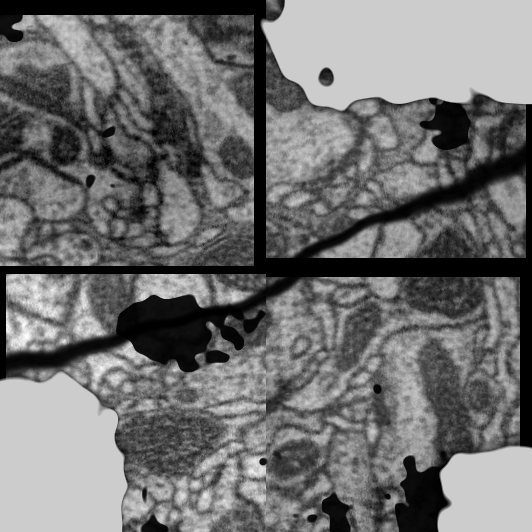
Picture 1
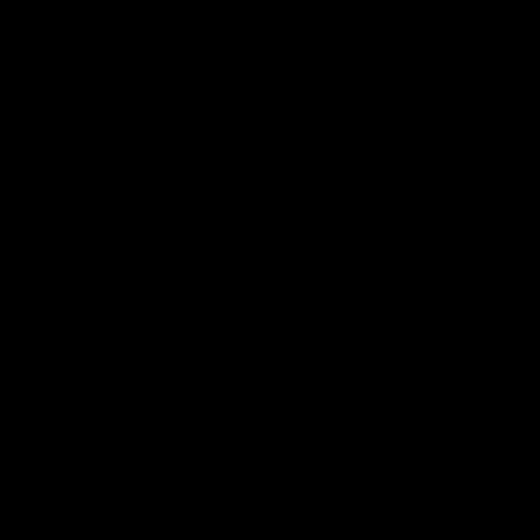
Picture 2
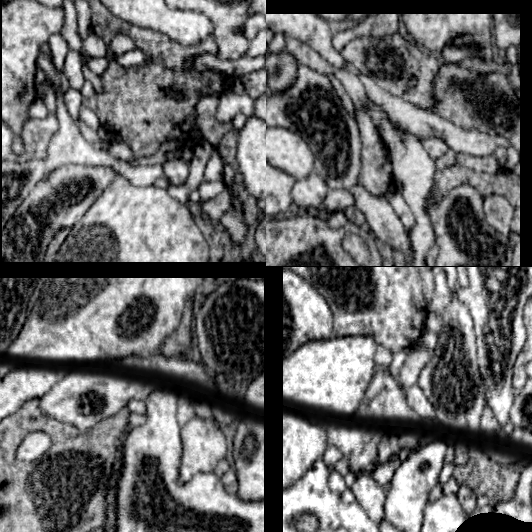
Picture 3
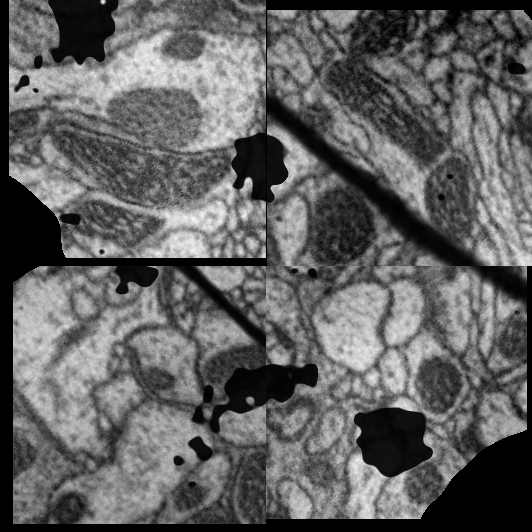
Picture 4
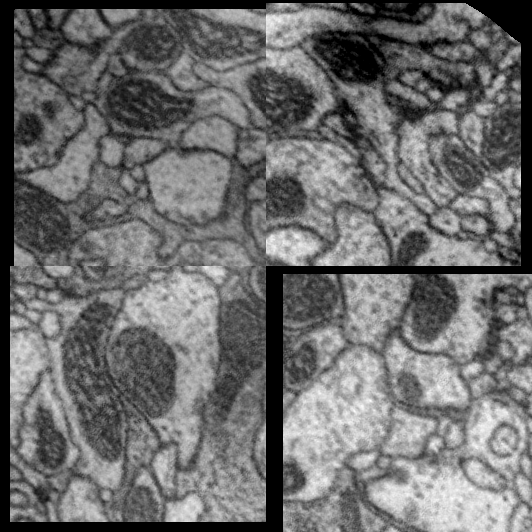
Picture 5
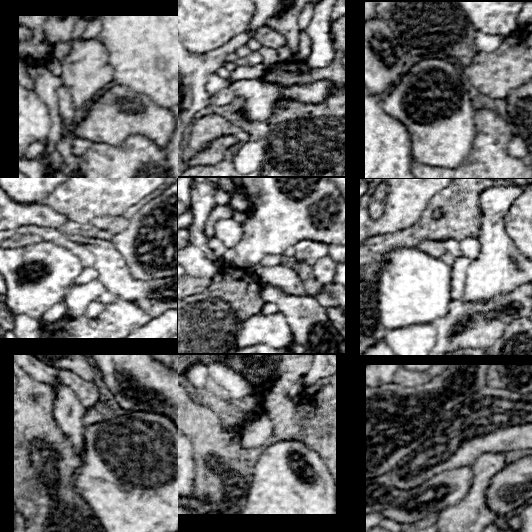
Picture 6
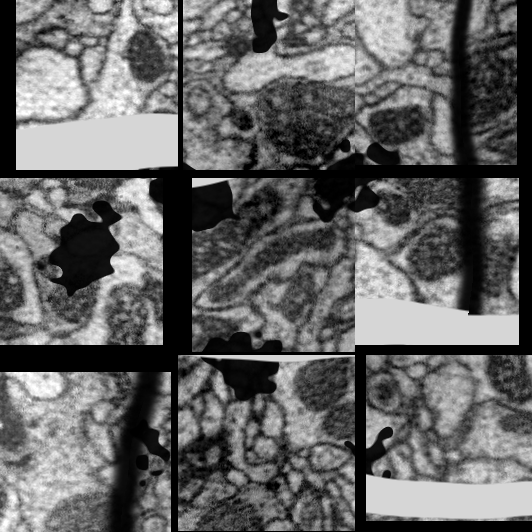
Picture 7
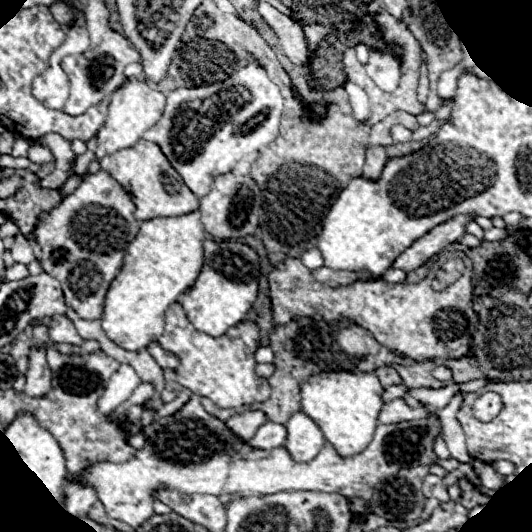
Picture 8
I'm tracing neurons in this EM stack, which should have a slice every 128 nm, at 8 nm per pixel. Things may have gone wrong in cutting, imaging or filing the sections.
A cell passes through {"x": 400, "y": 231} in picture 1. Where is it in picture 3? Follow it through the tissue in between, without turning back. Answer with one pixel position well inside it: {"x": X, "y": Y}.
{"x": 281, "y": 148}

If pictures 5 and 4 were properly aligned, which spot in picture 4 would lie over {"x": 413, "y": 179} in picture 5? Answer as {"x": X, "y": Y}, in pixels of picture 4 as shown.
{"x": 335, "y": 134}

